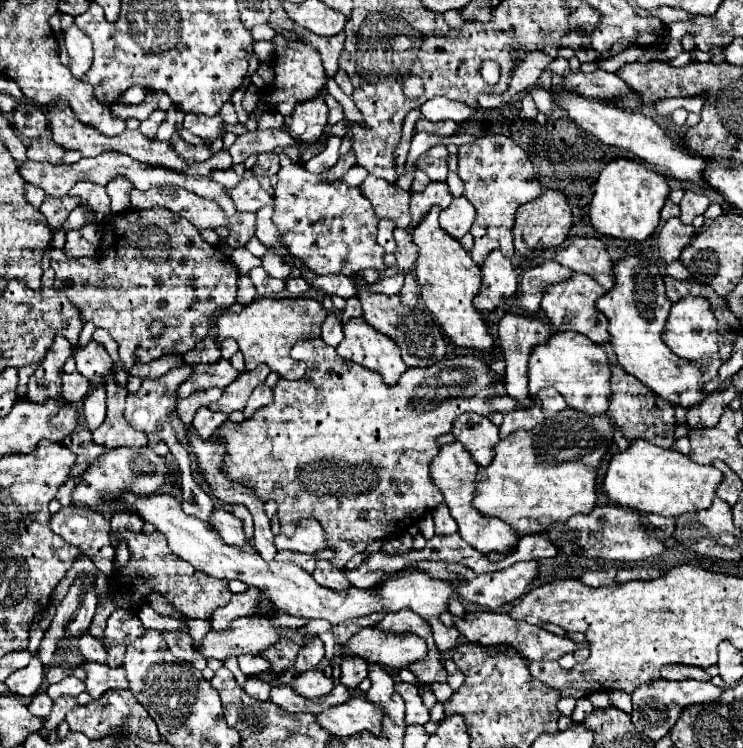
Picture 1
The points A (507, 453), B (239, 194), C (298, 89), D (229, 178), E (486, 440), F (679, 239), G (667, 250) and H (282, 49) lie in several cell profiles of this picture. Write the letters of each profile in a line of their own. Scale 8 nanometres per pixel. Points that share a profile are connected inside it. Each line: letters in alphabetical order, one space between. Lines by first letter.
A
B
C H
D
E
F G

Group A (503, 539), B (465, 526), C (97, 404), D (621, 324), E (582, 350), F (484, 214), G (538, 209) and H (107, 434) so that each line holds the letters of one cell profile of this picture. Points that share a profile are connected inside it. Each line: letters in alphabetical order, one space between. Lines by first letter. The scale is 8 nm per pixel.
A B
C
D
E
F
G
H

